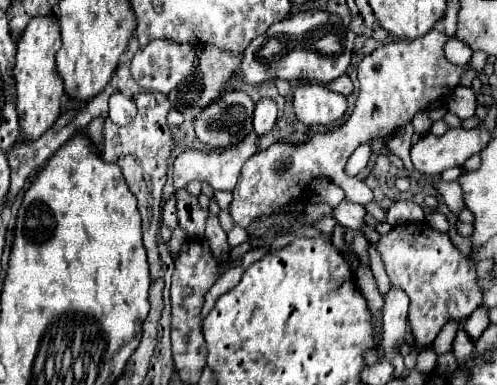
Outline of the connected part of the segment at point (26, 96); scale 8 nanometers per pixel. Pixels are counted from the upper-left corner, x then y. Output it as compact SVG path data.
M55 14L35 16L17 44L17 64L13 68L17 82L17 112L21 132L29 140L41 138L41 134L49 130L61 114L61 98L65 96L65 88L55 66L55 52L59 48L61 48L61 28Z

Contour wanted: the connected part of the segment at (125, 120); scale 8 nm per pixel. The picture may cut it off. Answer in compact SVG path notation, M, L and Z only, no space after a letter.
M115 92L111 98L109 98L109 118L117 124L117 126L127 126L131 124L131 120L135 118L137 114L137 106L135 106L135 100L121 94L121 92Z

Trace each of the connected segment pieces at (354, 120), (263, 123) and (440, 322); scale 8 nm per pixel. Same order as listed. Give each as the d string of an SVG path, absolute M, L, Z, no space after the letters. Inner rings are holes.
M433 30L429 32L425 38L419 40L399 40L399 42L389 42L379 46L377 50L373 50L369 56L365 56L357 68L357 78L359 78L359 94L357 94L357 102L353 112L349 114L349 120L331 130L331 132L317 132L309 142L305 144L273 144L263 152L253 154L241 170L239 182L233 190L233 202L229 204L229 214L233 218L233 222L241 228L247 228L255 218L269 214L275 206L287 204L291 200L297 200L305 188L317 180L317 178L327 178L333 180L335 184L343 186L347 176L343 172L343 164L349 160L349 156L355 152L357 146L369 142L375 136L387 136L393 130L397 130L399 126L405 126L407 122L411 122L411 118L419 112L429 108L433 102L447 98L461 82L461 76L465 72L469 72L467 66L455 66L445 58L445 42L449 40L449 36L441 30Z
M261 98L255 106L255 116L253 116L253 130L257 136L263 136L271 132L277 120L277 106L271 102L271 98Z
M425 222L403 224L381 236L377 250L381 252L391 284L403 288L411 300L409 324L417 346L433 344L449 318L463 320L479 308L481 290L475 276L475 264L457 252L447 234L431 230Z

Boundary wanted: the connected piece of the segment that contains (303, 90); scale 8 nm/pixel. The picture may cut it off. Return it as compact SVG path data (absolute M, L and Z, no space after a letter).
M301 86L293 94L293 106L299 122L307 128L329 126L347 114L347 96L341 96L325 86Z

